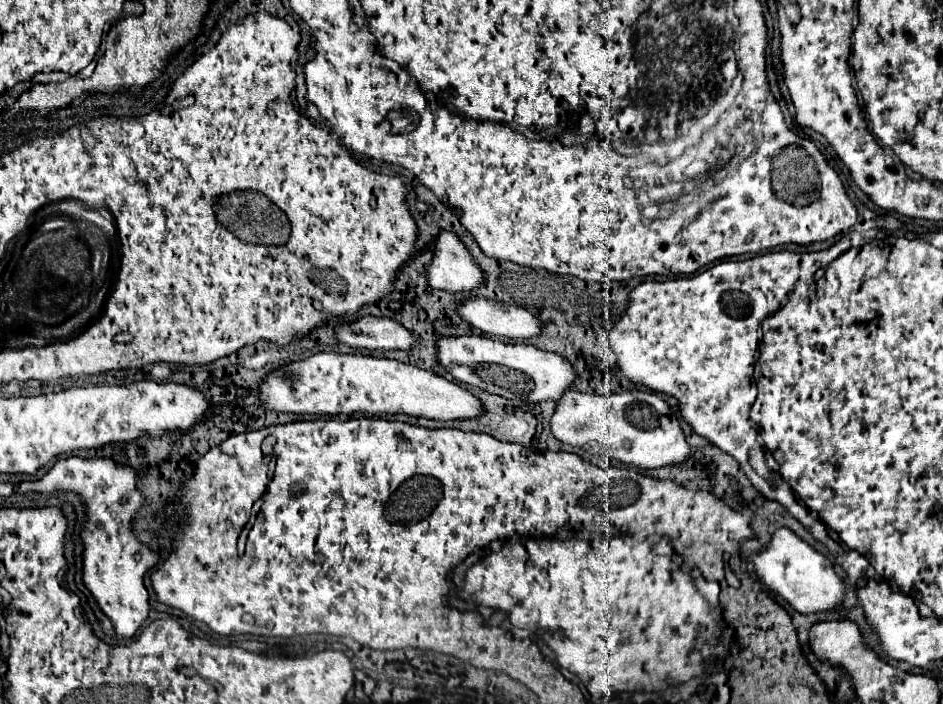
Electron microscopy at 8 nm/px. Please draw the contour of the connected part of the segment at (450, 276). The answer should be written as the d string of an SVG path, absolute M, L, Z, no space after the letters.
M441 232L435 240L435 258L427 266L429 286L447 292L471 292L485 280L485 272L477 266L465 244L455 232Z

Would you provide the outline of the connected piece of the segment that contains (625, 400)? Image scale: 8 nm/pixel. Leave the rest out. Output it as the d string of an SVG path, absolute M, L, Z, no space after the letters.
M569 390L551 416L551 432L557 440L601 454L613 462L633 468L661 468L683 464L689 458L689 444L669 402L657 392L631 390L621 394L581 394Z

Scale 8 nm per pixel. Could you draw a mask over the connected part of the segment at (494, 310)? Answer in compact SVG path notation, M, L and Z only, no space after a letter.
M469 298L463 306L459 306L459 316L463 316L473 328L493 336L527 340L541 334L541 322L535 314L521 306L511 306L497 300Z

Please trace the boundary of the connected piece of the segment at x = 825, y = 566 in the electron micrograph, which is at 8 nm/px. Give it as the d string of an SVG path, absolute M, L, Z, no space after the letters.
M779 528L773 534L773 540L767 550L753 554L751 562L755 564L755 574L759 580L779 596L783 596L799 614L817 614L829 612L843 604L845 582L833 570L831 560L801 540L793 530Z

